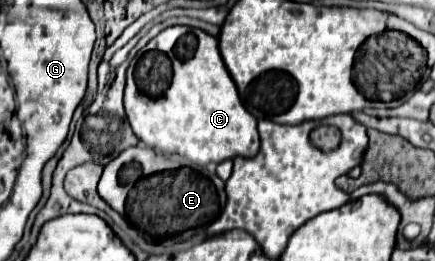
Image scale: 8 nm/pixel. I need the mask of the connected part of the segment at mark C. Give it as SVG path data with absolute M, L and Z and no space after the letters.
M173 25L147 43L145 51L151 49L169 55L173 79L167 91L157 91L155 95L145 93L139 85L125 87L125 109L135 135L161 153L177 153L197 165L257 155L257 119L245 111L239 99L219 53L219 39L203 29Z

